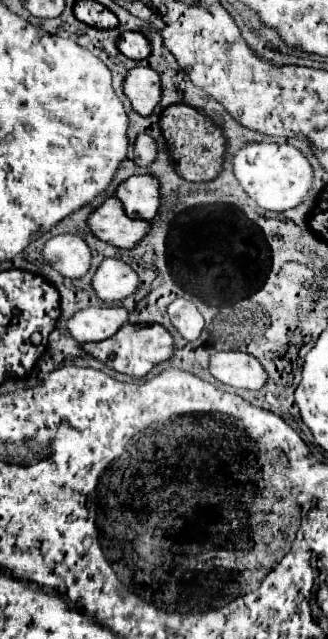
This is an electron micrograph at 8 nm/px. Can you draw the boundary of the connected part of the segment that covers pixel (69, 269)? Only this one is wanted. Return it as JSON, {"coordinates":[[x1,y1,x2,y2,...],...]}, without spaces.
{"coordinates":[[60,234,50,238,42,250,44,260,64,278,80,278,90,268,90,248,76,234]]}

